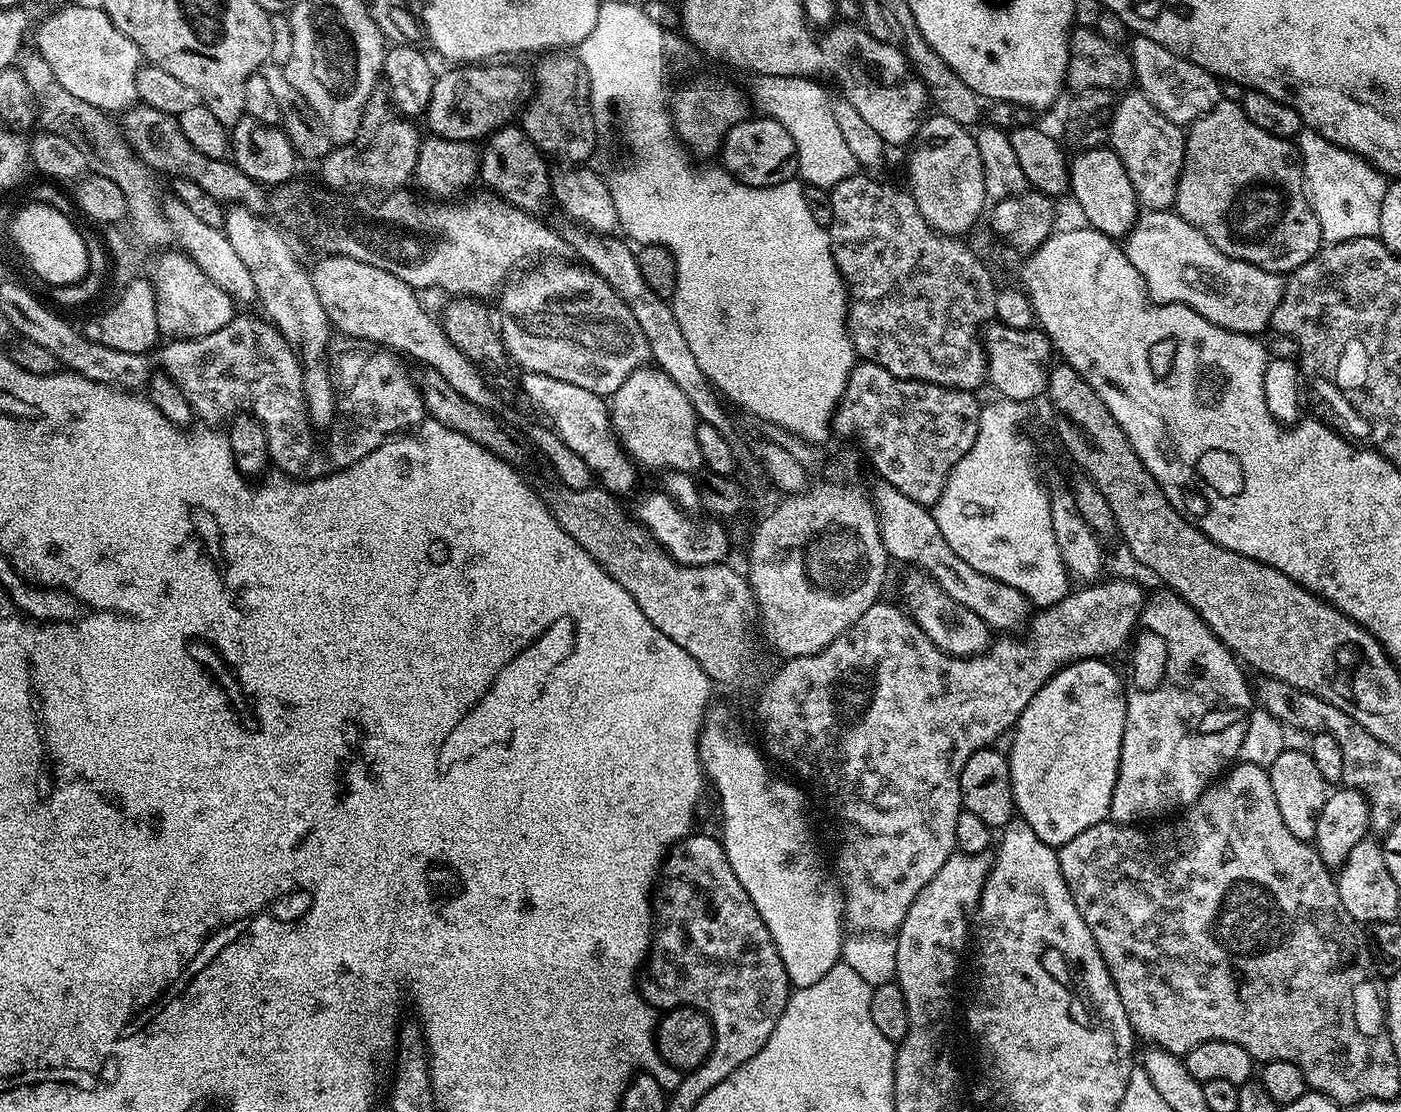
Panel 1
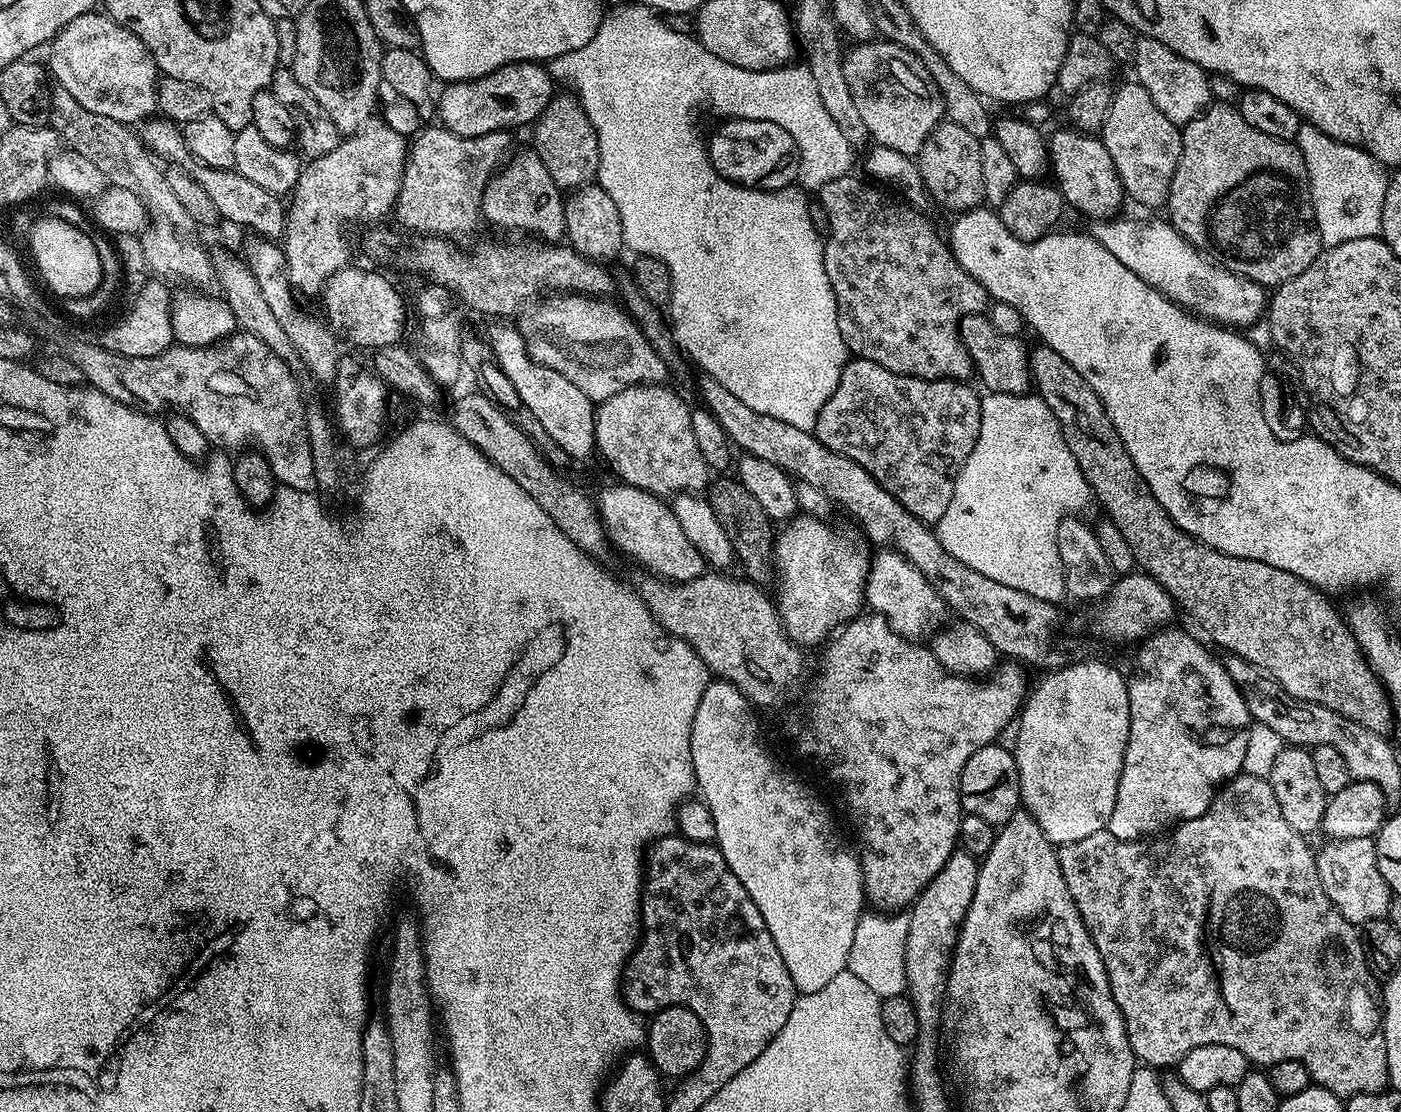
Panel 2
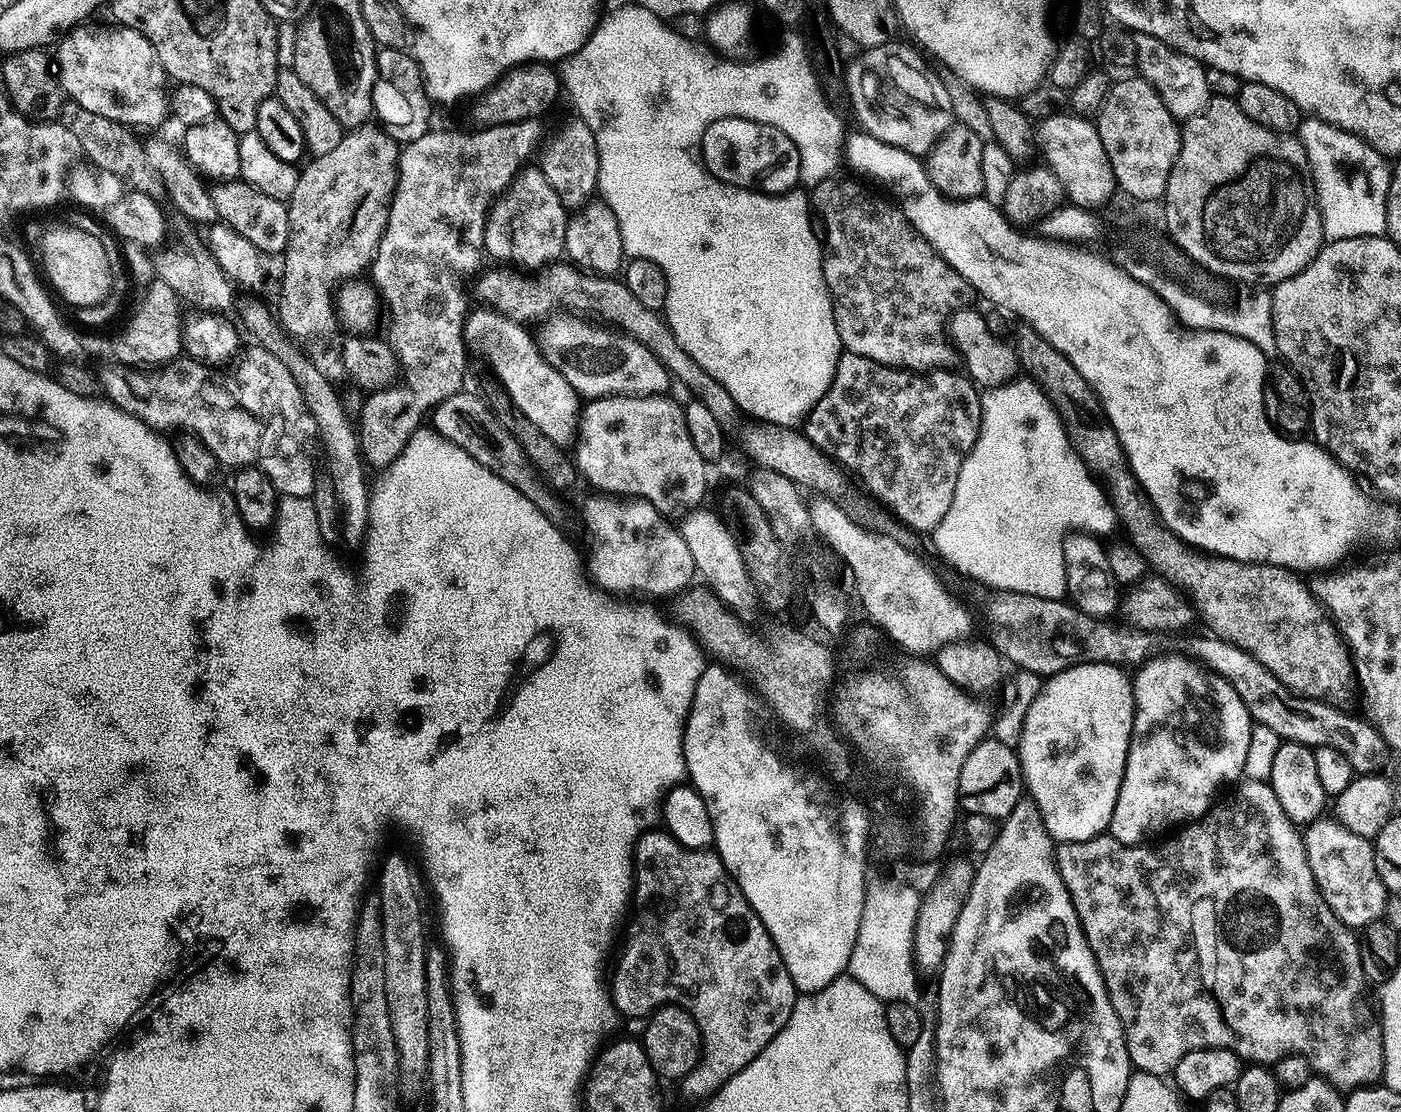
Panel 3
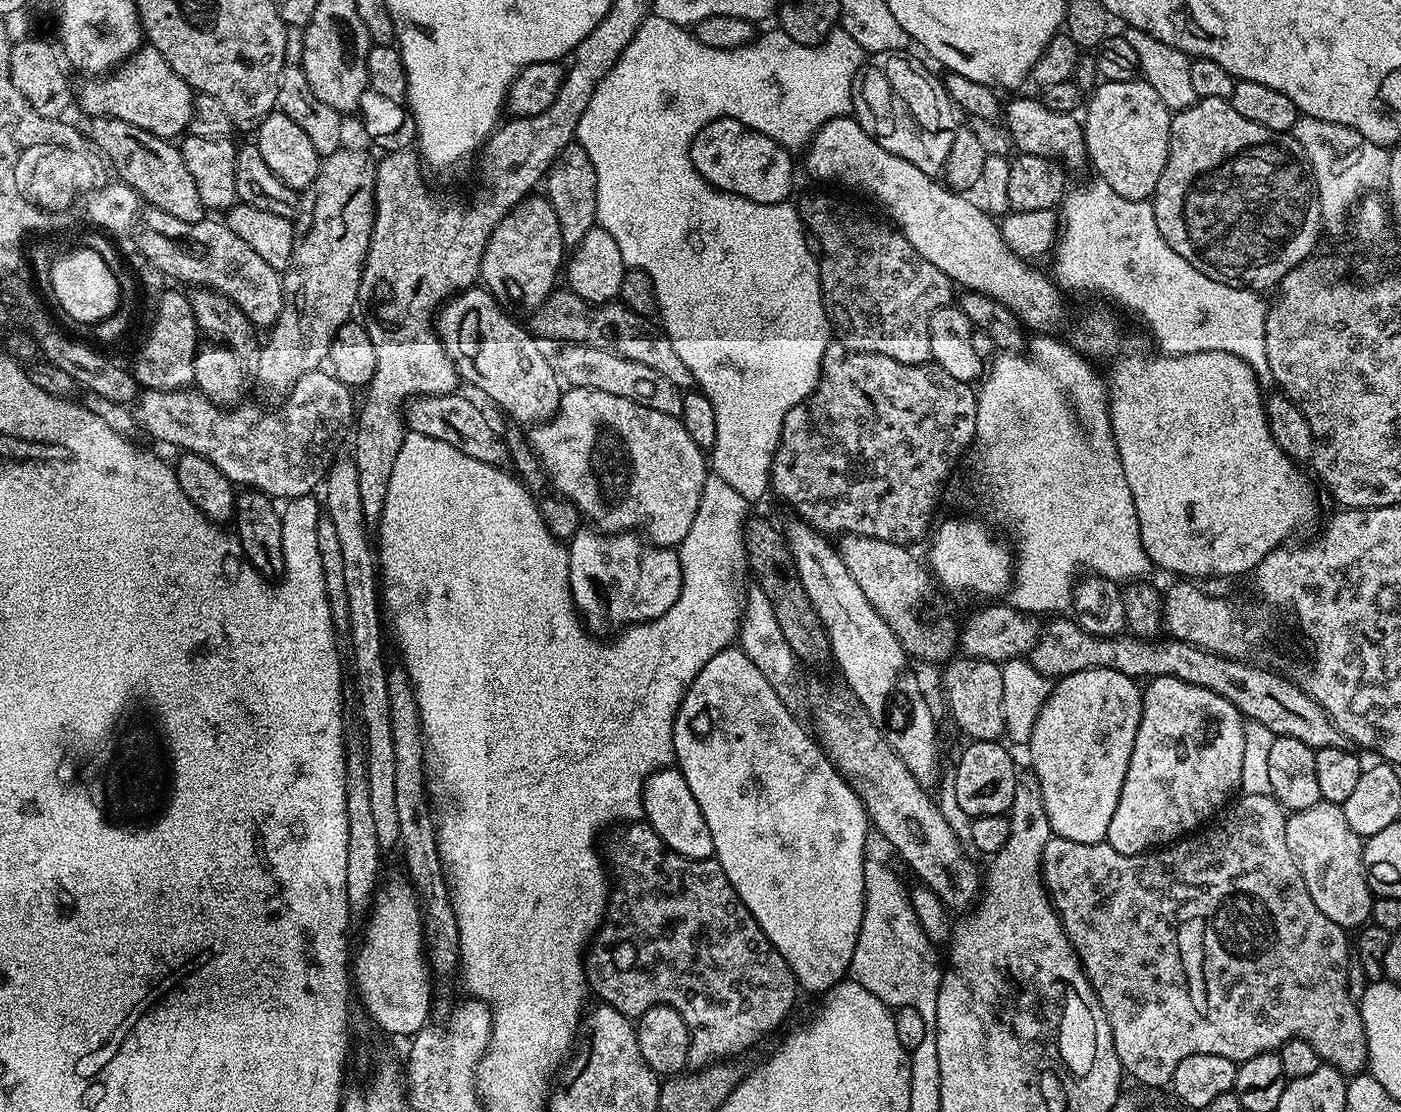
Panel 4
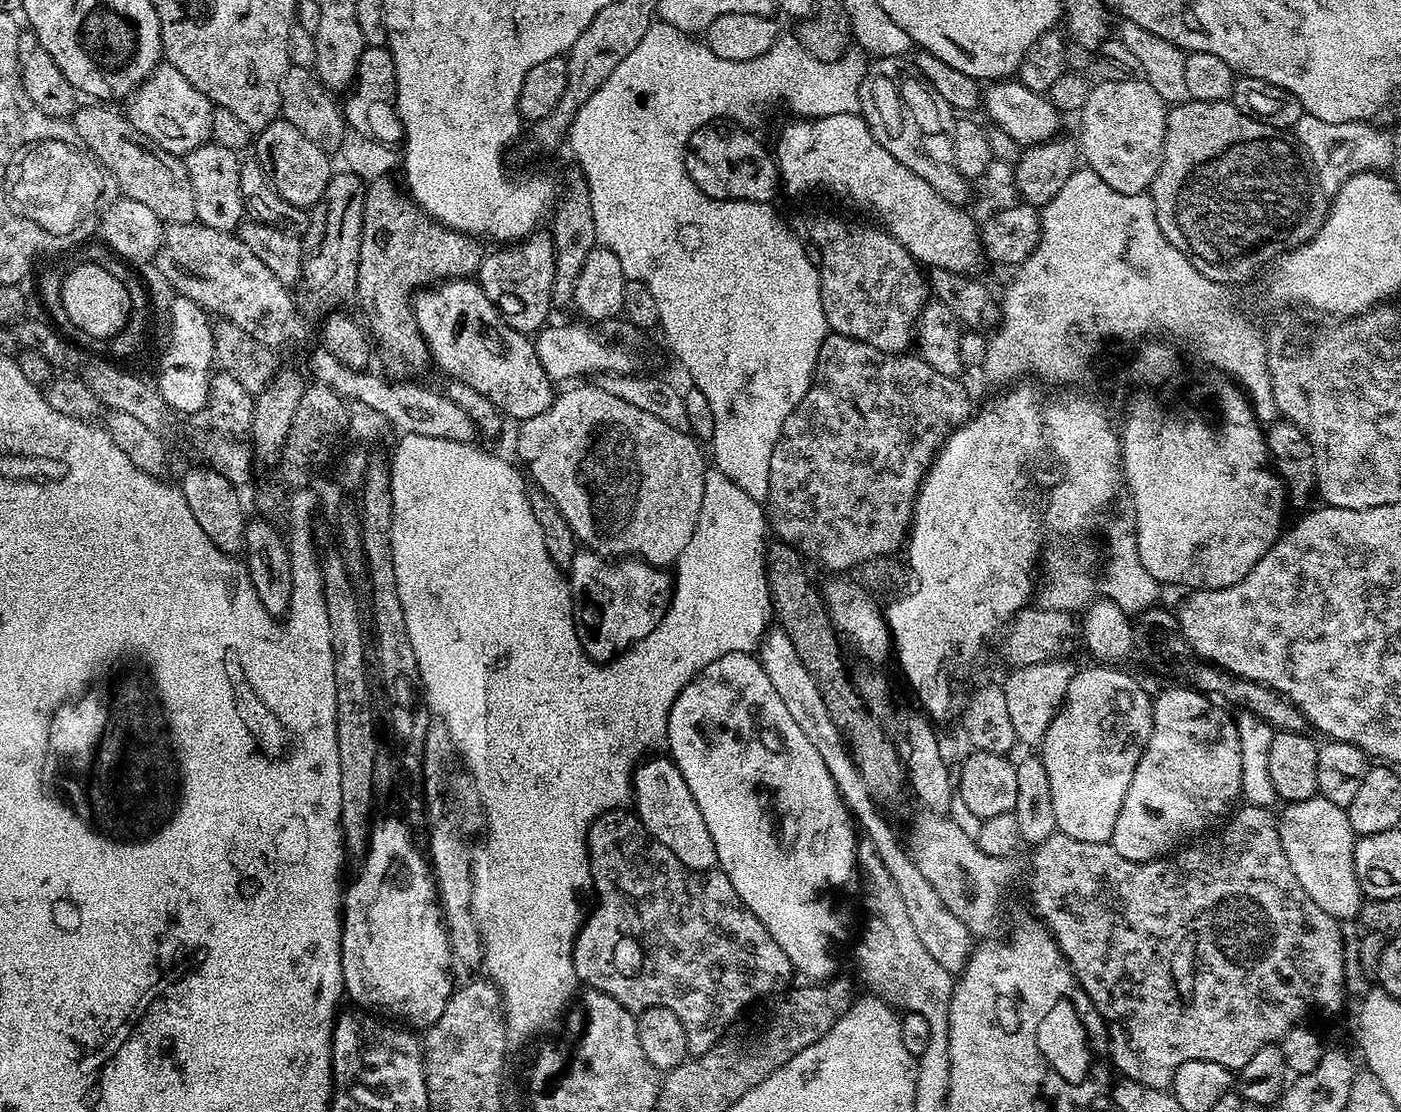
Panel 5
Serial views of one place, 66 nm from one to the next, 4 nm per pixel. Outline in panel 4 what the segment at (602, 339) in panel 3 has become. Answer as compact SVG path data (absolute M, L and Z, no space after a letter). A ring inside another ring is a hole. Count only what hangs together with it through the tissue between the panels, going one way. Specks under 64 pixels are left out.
M569 343L565 348L568 349L561 354L559 367L562 369L563 379L571 387L593 388L606 394L630 398L634 402L645 404L647 408L662 410L662 414L679 417L682 414L684 392L675 388L666 378L662 378L658 370L650 370L650 366L642 366L642 362L627 360L617 352L607 352L605 348L573 343Z

